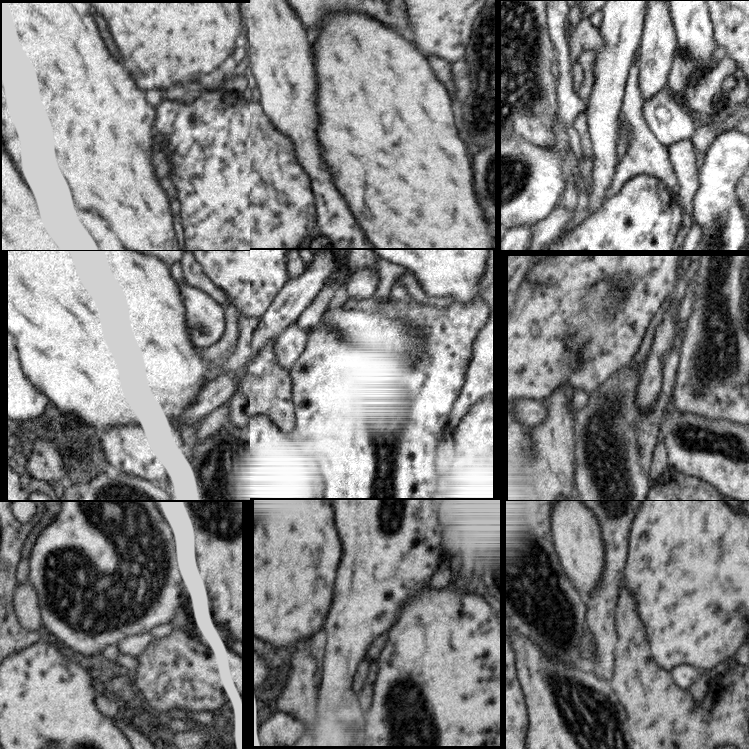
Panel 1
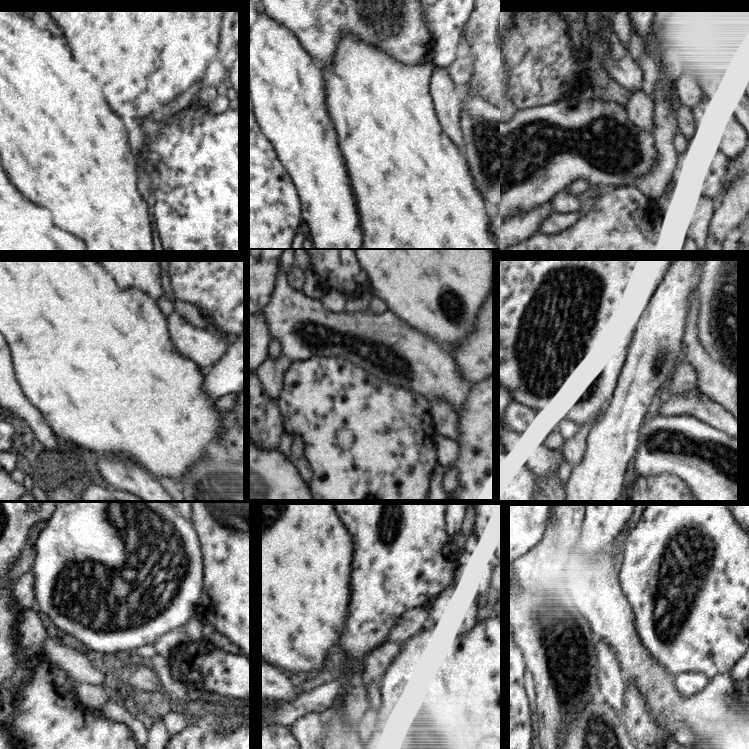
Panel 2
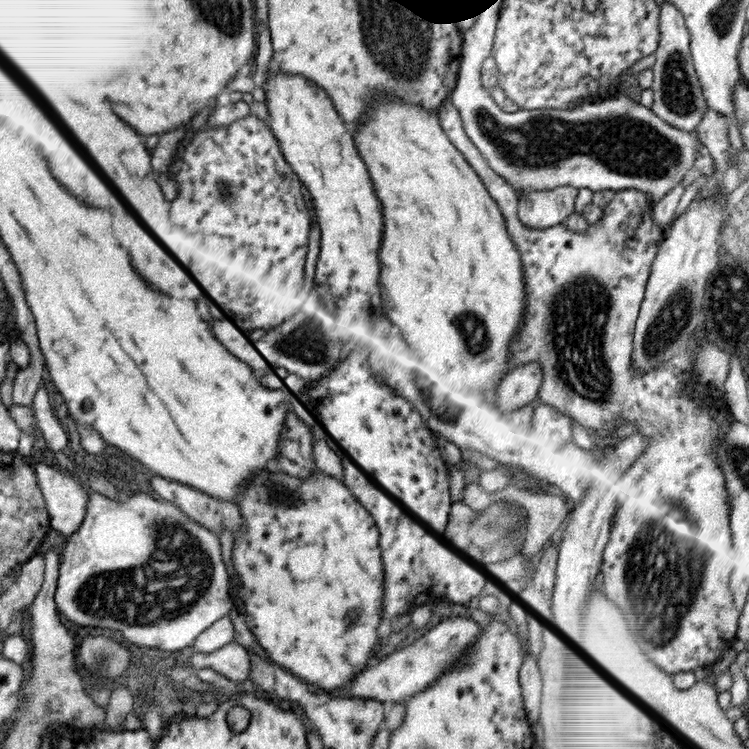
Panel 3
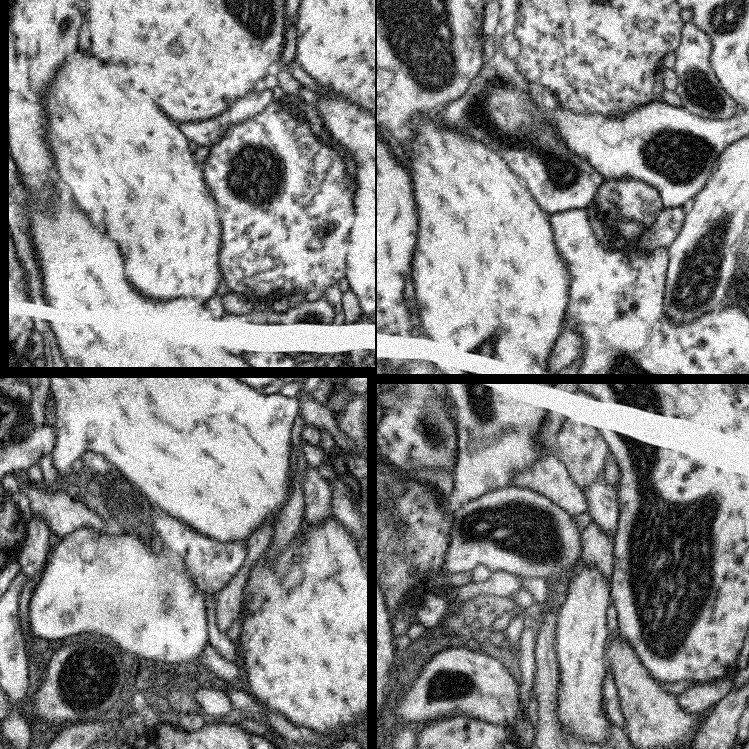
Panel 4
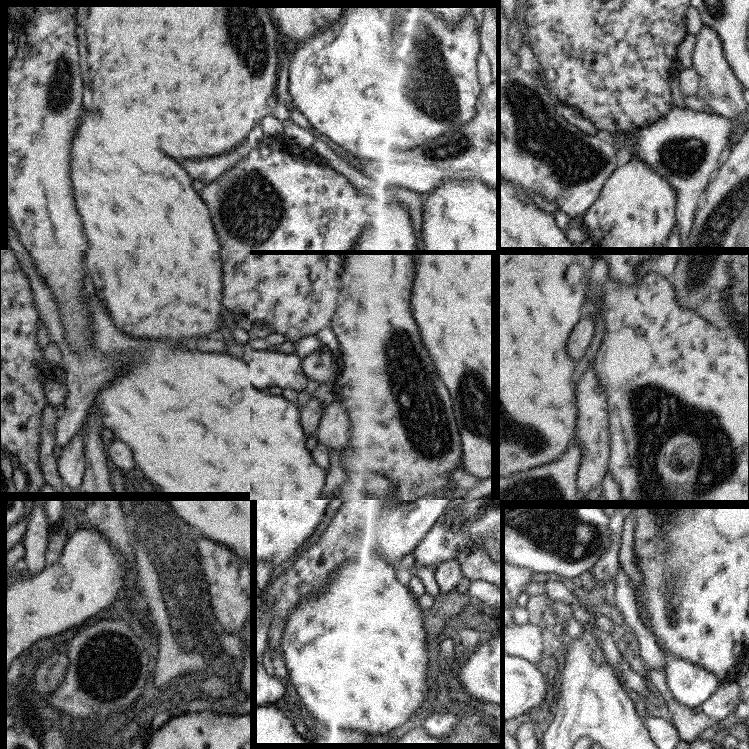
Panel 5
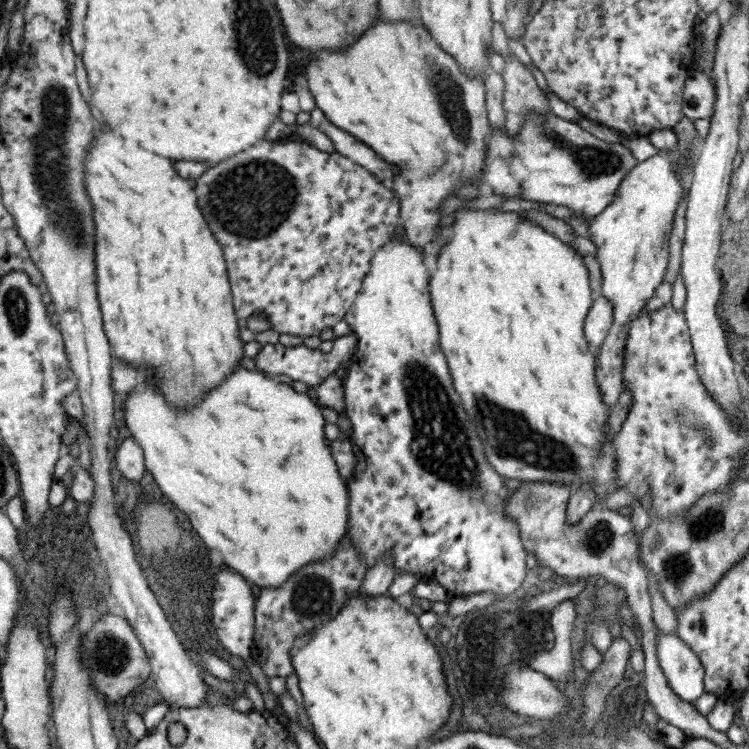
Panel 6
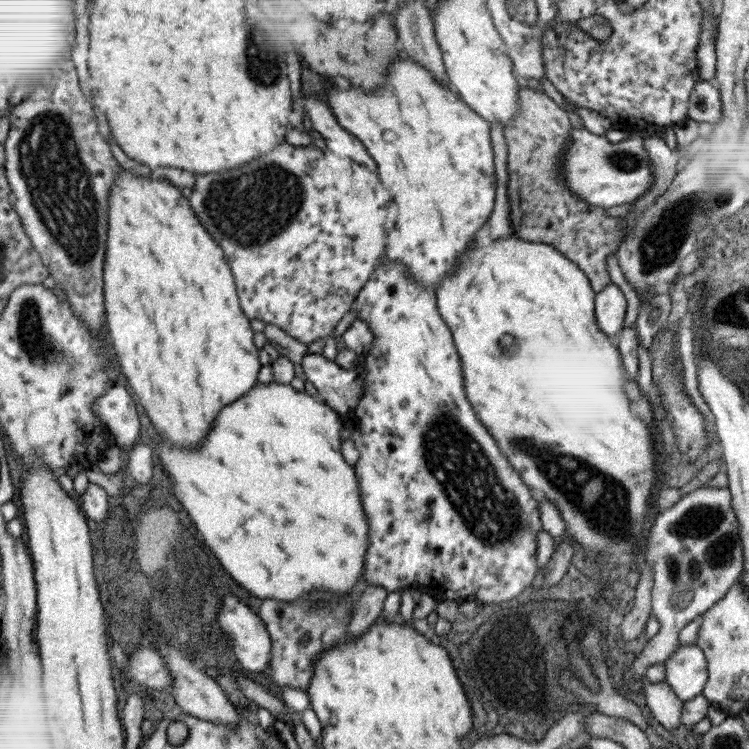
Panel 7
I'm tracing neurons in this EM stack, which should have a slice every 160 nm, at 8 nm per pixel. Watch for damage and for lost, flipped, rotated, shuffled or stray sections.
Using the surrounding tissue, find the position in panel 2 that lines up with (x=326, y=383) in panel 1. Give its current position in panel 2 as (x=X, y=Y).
(x=310, y=384)

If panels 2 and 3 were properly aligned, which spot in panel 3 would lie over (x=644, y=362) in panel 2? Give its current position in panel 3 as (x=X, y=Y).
(x=638, y=350)

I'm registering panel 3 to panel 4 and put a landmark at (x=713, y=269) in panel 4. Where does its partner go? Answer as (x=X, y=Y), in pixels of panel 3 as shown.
(x=701, y=279)

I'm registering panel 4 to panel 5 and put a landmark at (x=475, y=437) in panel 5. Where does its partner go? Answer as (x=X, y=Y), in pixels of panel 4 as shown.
(x=483, y=453)

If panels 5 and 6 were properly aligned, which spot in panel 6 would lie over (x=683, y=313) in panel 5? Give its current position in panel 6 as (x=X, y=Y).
(x=684, y=314)

